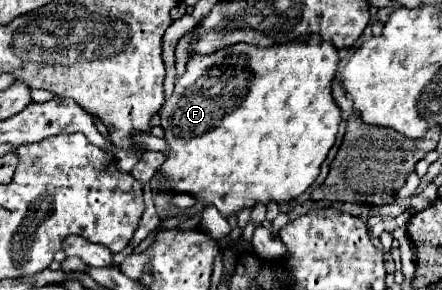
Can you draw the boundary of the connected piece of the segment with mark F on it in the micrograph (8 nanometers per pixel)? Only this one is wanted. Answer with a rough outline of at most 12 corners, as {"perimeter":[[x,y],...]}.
{"perimeter":[[337,48],[193,56],[159,192],[291,202],[341,122]]}

